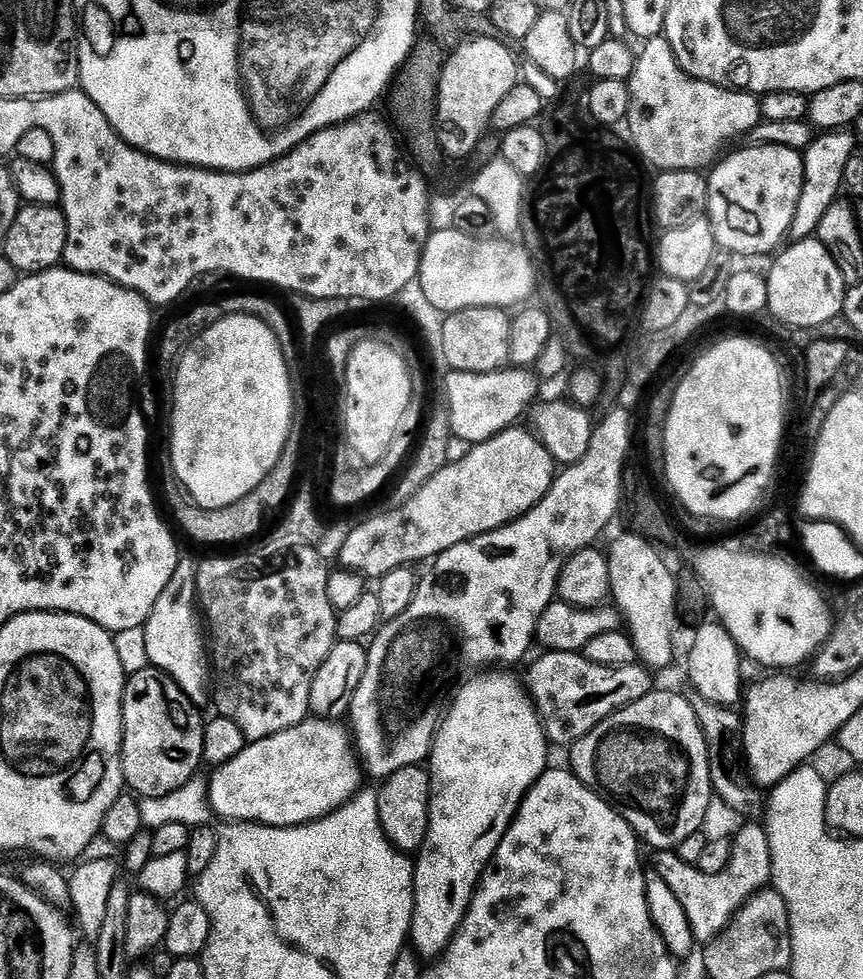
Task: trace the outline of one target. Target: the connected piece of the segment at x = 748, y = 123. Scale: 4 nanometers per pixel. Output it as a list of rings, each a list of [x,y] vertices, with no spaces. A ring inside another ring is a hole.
[[[662,34],[643,41],[641,48],[632,76],[626,81],[630,90],[626,128],[632,131],[635,151],[643,163],[653,164],[660,172],[707,169],[717,163],[731,140],[761,123],[760,100],[753,93],[723,88],[686,74],[676,61],[676,51]]]

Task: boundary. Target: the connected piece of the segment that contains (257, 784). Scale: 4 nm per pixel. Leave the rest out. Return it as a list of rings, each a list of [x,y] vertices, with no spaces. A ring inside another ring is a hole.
[[[309,718],[270,738],[251,741],[238,758],[219,765],[213,771],[216,773],[212,781],[207,781],[206,800],[211,811],[217,812],[224,822],[268,824],[271,828],[295,828],[298,824],[321,820],[323,816],[336,812],[362,788],[362,764],[353,737],[345,725],[344,728],[336,720]]]

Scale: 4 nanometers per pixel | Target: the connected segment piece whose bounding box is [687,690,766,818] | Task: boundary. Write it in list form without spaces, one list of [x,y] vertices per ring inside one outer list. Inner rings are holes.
[[[694,690],[687,693],[687,698],[694,710],[694,718],[698,718],[698,726],[706,738],[713,793],[743,818],[756,818],[756,815],[759,817],[765,811],[766,800],[761,789],[746,775],[746,768],[742,763],[744,742],[741,713],[735,707],[727,708],[718,702],[710,702],[710,698],[702,698],[702,694]]]

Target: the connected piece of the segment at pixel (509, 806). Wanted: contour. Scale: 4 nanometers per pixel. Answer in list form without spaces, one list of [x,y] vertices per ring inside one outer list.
[[[488,670],[483,674],[476,674],[473,680],[468,680],[456,692],[456,697],[452,700],[452,705],[447,705],[440,721],[440,727],[436,729],[436,736],[432,740],[432,755],[426,761],[426,771],[428,778],[432,782],[432,797],[428,803],[428,829],[424,844],[420,847],[418,855],[414,860],[414,914],[412,915],[412,930],[410,933],[410,944],[417,956],[421,958],[438,958],[447,950],[448,943],[454,938],[454,934],[460,929],[460,924],[464,921],[466,910],[470,906],[472,896],[476,892],[476,885],[480,883],[480,878],[484,874],[485,868],[492,861],[492,855],[498,850],[506,830],[512,825],[512,820],[516,812],[520,809],[524,795],[536,785],[542,773],[549,767],[548,748],[550,741],[544,732],[544,725],[540,718],[540,713],[536,711],[531,695],[526,687],[525,681],[516,676],[511,676],[508,670]]]

